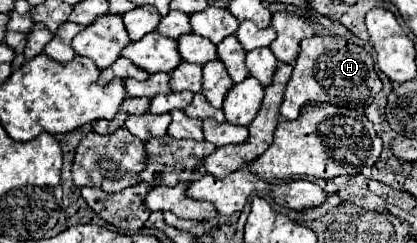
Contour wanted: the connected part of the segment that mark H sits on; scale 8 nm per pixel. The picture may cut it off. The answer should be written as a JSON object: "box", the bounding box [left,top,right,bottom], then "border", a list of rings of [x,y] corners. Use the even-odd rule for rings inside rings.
{"box":[280,36,382,120],"border":[[[312,36],[308,40],[302,40],[300,44],[300,56],[294,62],[294,72],[284,92],[280,116],[286,120],[296,120],[300,108],[308,102],[346,104],[346,108],[364,108],[372,104],[374,96],[380,90],[382,82],[374,72],[374,60],[362,46],[352,44],[340,36]]]}

